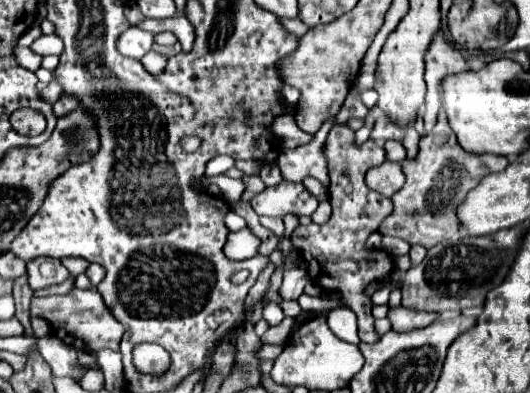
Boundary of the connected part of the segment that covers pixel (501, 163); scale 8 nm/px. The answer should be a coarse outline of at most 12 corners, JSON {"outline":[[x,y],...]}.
{"outline":[[445,113],[405,159],[379,233],[433,247],[507,157],[459,147]]}

